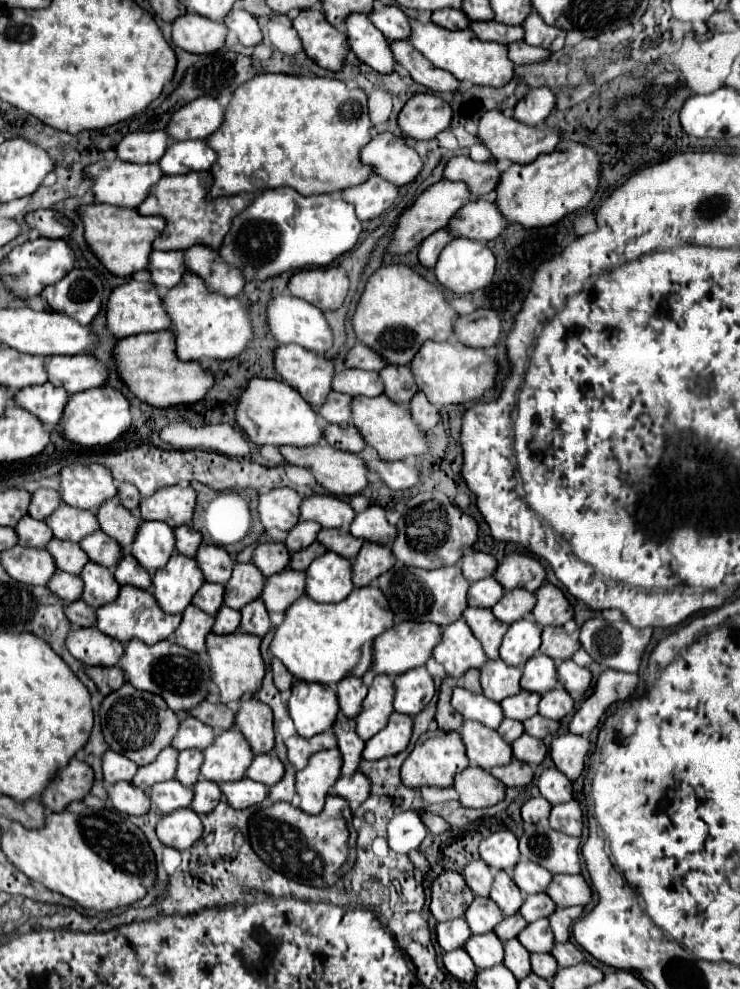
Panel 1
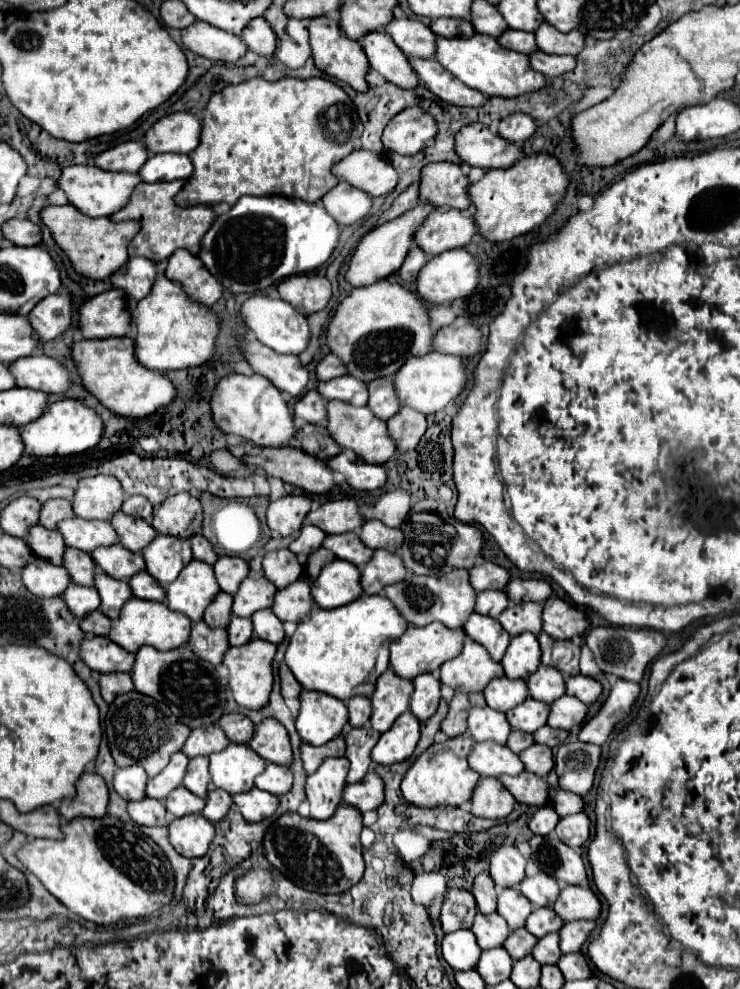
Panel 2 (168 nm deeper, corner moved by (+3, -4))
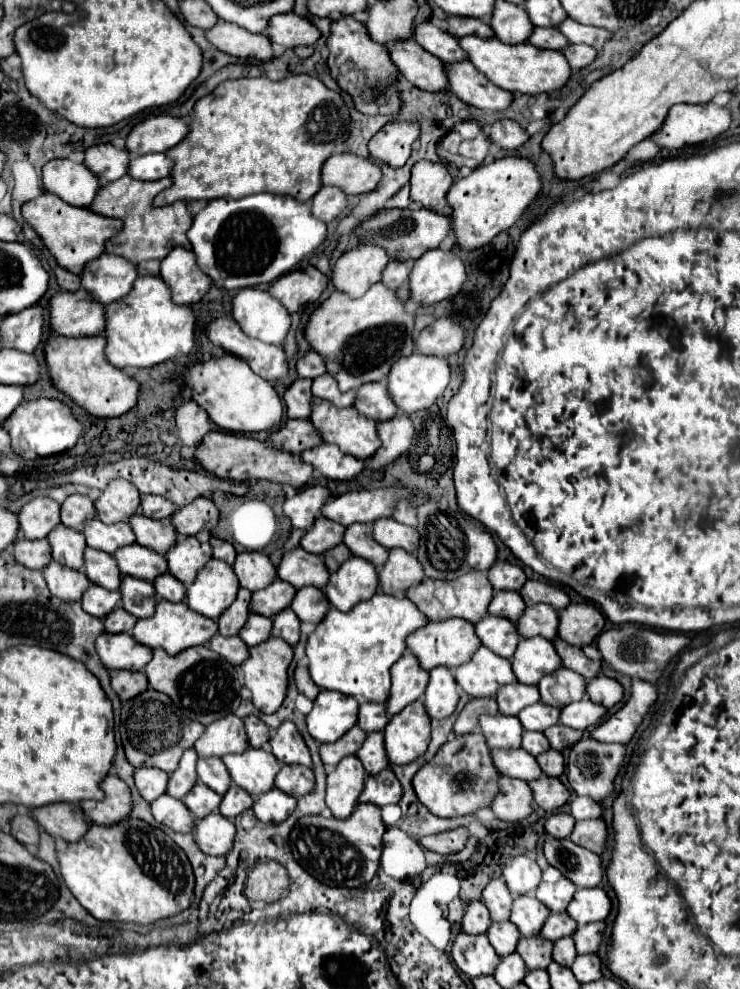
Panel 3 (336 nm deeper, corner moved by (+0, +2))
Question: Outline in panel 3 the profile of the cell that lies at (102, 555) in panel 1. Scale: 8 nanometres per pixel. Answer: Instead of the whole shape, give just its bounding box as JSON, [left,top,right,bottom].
[113,544,167,582]

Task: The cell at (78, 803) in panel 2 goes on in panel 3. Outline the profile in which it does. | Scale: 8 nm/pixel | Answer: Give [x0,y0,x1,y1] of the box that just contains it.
[81,774,133,824]

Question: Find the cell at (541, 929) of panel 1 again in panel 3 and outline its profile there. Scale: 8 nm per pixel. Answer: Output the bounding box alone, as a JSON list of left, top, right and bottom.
[553,938,577,966]

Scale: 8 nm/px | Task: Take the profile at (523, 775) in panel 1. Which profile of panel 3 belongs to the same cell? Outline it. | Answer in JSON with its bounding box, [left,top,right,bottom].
[529,776,571,812]

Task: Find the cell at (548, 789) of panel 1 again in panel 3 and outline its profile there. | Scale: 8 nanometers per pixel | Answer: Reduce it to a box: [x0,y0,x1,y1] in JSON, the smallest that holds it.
[569,796,603,820]

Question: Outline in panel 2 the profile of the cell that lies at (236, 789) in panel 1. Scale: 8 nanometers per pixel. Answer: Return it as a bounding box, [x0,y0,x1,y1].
[232,788,278,822]

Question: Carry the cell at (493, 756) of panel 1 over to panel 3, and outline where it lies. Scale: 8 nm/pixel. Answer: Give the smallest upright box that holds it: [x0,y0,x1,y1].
[491,748,543,782]

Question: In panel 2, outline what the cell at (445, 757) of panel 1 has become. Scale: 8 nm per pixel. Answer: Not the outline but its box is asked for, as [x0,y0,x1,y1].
[402,736,480,808]

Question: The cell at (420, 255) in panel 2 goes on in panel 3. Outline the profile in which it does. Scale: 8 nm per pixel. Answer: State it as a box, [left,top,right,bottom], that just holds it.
[381,260,413,290]

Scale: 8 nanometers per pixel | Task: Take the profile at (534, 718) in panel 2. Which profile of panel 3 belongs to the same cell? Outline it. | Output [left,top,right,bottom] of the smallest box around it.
[519,702,559,730]

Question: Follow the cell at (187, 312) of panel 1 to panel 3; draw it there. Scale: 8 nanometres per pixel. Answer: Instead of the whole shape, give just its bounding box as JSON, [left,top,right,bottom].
[105,276,193,368]

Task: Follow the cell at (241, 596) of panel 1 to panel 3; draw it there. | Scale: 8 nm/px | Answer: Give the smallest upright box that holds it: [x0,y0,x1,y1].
[251,580,295,618]

